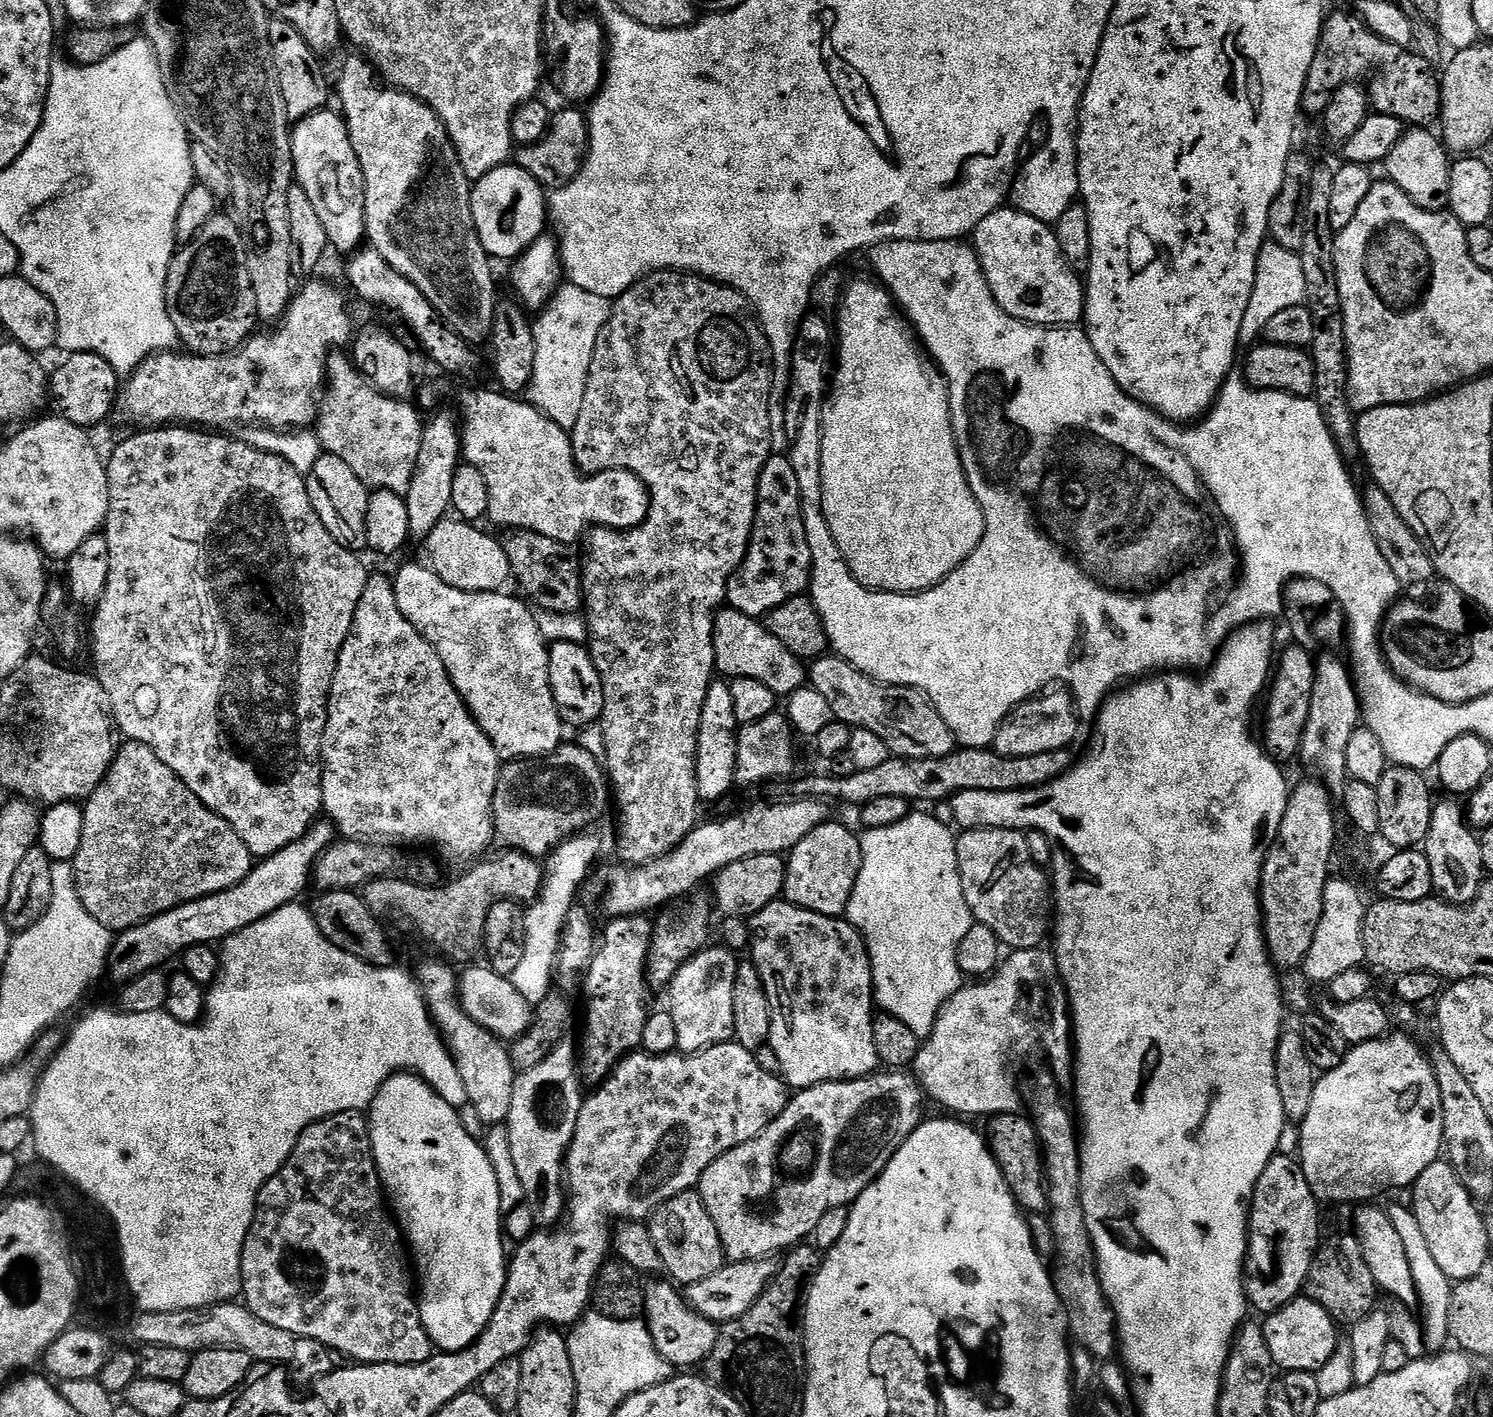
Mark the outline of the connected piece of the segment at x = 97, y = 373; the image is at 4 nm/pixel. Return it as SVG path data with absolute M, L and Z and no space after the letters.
M73 352L63 357L65 360L50 376L50 396L57 404L59 415L74 422L79 428L92 430L113 411L116 397L122 387L121 377L116 375L114 366L106 362L96 352Z

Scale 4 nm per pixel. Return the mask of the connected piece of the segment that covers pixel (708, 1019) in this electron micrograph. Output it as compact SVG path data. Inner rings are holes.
M705 946L696 952L673 977L667 989L667 1011L672 1013L681 1053L704 1052L716 1044L729 1043L734 1037L734 978L737 953L723 946Z

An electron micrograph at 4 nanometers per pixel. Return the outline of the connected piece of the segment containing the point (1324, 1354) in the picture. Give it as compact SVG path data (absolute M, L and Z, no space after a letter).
M1307 1298L1291 1300L1286 1306L1282 1306L1282 1310L1267 1313L1263 1317L1262 1325L1273 1362L1281 1373L1308 1371L1316 1374L1336 1353L1337 1321L1313 1300Z

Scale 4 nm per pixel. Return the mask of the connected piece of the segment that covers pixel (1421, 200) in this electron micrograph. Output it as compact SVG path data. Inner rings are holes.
M1412 126L1405 131L1400 140L1390 150L1382 162L1382 168L1388 171L1387 179L1402 189L1418 206L1431 212L1442 212L1448 206L1450 190L1450 152L1443 139L1424 126Z

